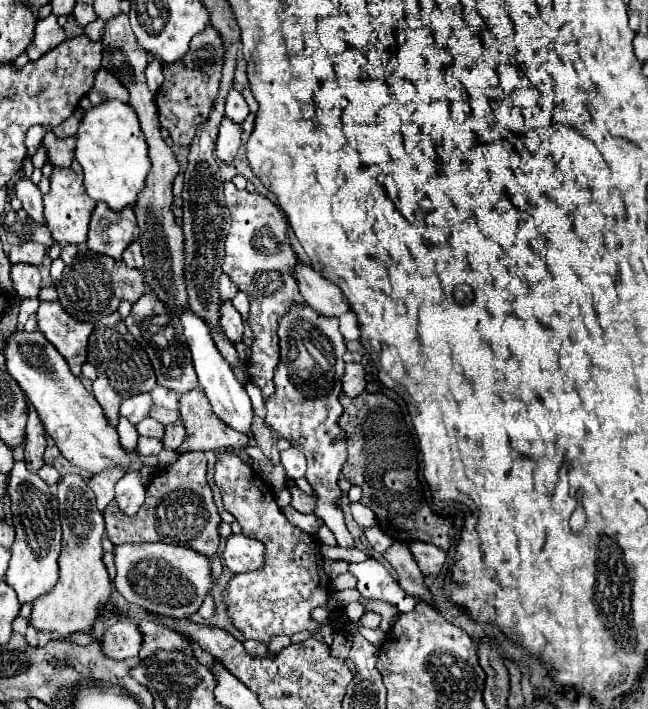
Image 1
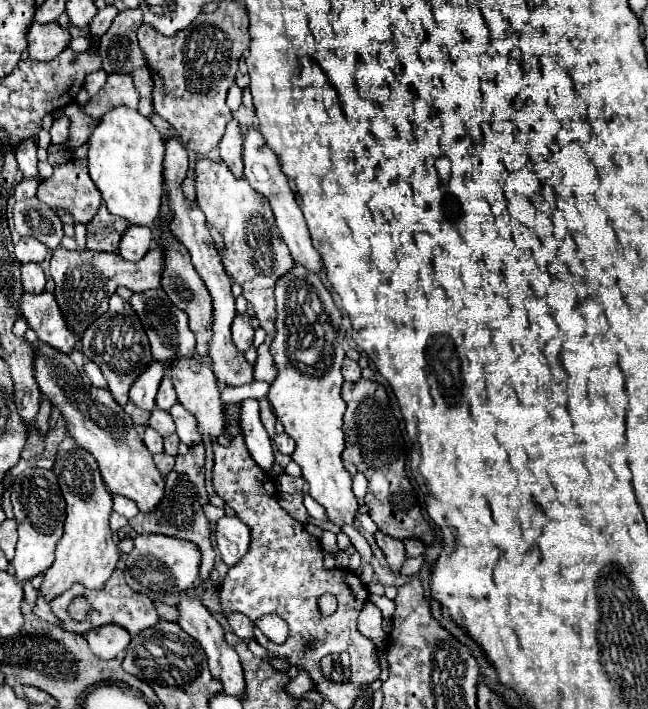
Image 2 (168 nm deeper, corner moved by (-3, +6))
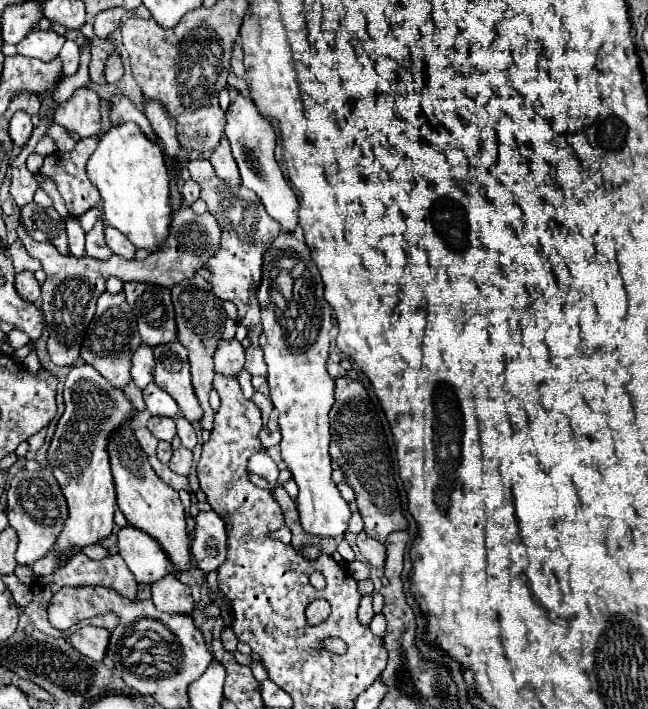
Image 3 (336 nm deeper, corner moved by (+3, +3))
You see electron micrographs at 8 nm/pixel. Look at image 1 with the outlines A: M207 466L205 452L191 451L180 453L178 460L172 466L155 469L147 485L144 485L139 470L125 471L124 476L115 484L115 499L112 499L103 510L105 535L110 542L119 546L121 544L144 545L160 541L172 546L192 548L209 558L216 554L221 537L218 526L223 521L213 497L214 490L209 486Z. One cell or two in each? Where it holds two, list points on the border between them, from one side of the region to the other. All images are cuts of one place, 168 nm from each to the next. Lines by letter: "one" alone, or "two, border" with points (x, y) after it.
A: two, border (145, 485), (143, 502), (137, 512), (132, 514), (121, 513), (117, 508), (115, 499)

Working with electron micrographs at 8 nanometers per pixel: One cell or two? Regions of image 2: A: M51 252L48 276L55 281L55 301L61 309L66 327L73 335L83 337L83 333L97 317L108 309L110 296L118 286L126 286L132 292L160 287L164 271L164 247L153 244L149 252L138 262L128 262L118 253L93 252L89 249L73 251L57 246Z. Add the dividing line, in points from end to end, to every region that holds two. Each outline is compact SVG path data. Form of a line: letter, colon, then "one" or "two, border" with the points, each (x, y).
A: one

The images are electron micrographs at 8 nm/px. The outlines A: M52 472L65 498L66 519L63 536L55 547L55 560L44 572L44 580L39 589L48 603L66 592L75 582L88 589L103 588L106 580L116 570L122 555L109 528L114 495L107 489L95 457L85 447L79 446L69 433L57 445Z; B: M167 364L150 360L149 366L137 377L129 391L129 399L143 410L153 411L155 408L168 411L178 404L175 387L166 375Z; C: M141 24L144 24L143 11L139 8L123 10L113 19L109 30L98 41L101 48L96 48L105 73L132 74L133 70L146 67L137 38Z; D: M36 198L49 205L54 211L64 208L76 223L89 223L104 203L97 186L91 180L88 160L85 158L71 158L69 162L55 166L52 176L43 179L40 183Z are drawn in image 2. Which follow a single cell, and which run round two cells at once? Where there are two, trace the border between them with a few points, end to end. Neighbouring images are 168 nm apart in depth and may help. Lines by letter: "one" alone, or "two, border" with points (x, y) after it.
A: one
B: two, border (165, 374), (160, 379), (154, 398), (156, 407)
C: one
D: one

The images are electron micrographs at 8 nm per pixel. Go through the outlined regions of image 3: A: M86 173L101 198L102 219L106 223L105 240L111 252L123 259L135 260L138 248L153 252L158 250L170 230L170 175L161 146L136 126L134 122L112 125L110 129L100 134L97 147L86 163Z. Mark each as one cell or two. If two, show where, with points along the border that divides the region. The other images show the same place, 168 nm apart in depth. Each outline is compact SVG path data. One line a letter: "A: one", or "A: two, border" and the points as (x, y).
A: two, border (106, 226), (113, 226), (133, 245), (138, 247)

